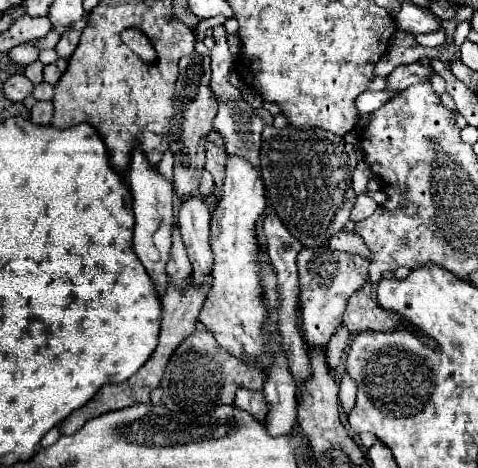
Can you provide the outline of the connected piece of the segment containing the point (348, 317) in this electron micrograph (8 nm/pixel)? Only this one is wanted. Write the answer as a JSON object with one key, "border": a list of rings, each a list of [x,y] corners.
{"border":[[[368,281],[354,297],[350,297],[348,307],[344,311],[344,325],[352,333],[362,333],[362,331],[396,331],[396,329],[408,329],[412,331],[418,339],[422,339],[426,345],[432,349],[438,349],[438,343],[434,343],[426,333],[422,333],[418,327],[402,319],[400,315],[382,309],[374,299],[372,299],[372,283]]]}

